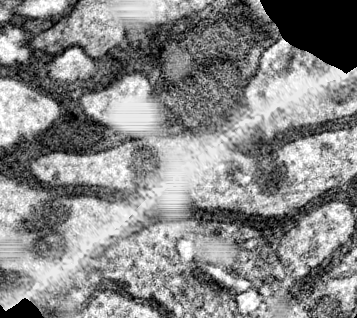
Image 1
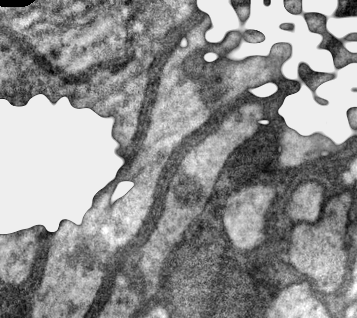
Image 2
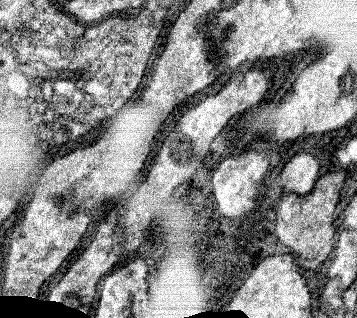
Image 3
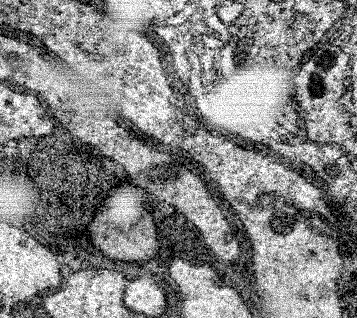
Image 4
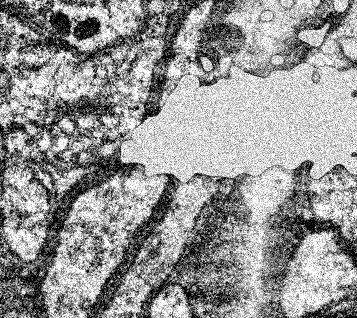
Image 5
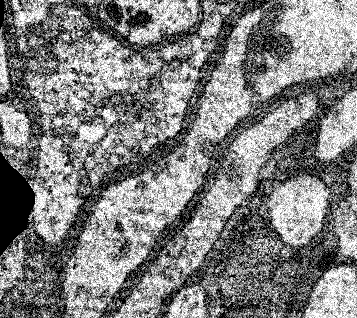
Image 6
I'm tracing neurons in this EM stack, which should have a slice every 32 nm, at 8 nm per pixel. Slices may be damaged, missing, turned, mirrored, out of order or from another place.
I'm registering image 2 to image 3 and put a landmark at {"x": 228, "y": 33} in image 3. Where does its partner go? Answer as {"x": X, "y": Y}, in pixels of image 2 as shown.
{"x": 217, "y": 71}

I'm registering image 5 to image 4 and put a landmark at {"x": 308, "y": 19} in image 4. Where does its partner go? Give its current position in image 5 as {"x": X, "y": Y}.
{"x": 24, "y": 47}

